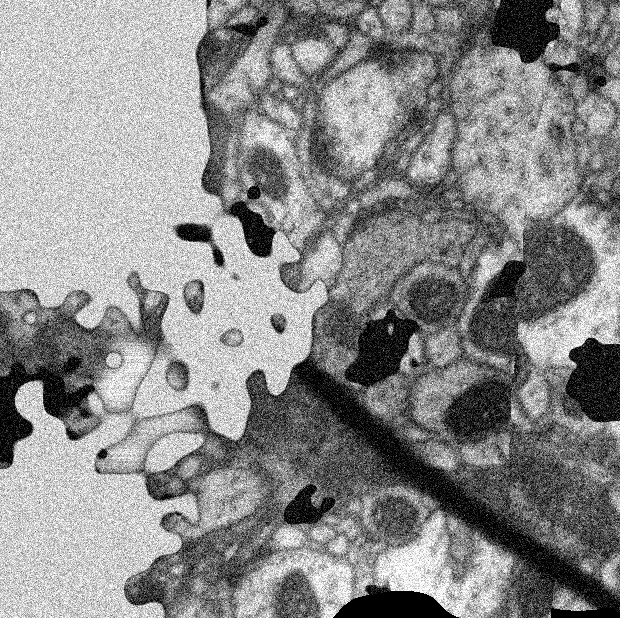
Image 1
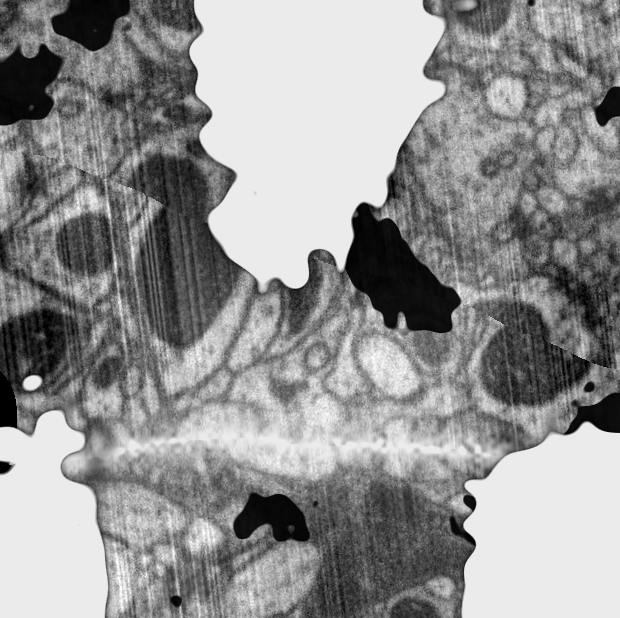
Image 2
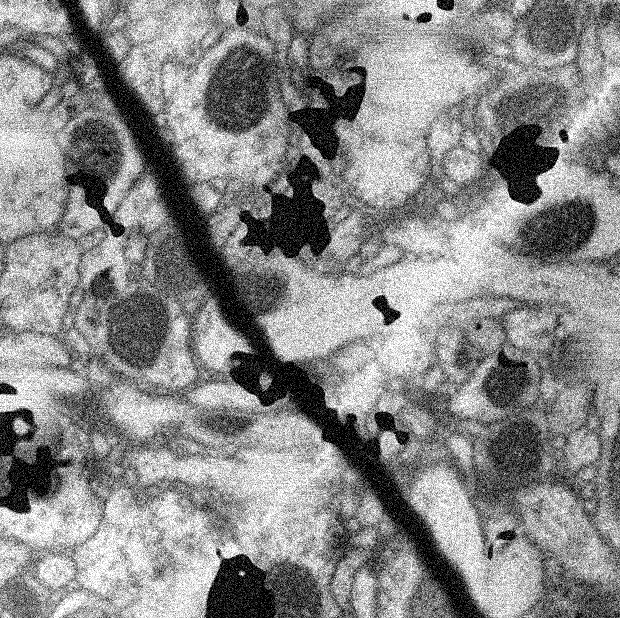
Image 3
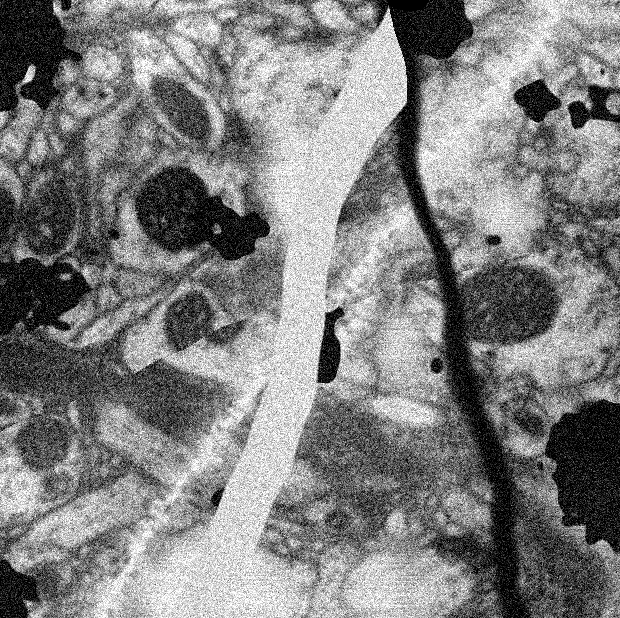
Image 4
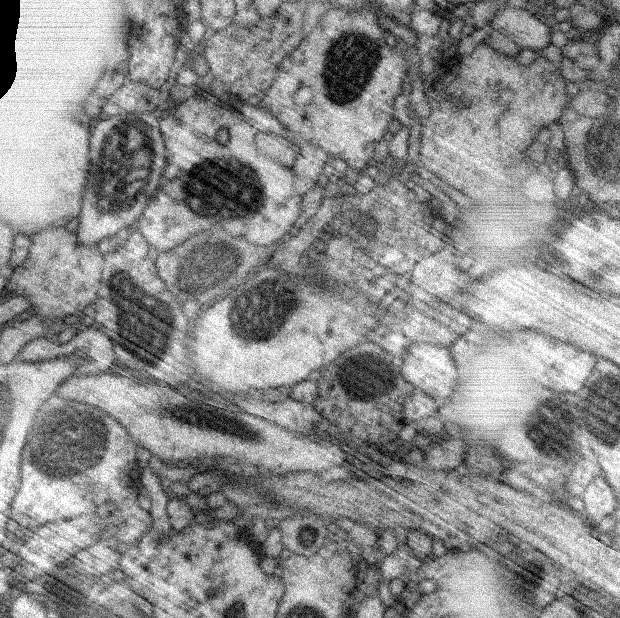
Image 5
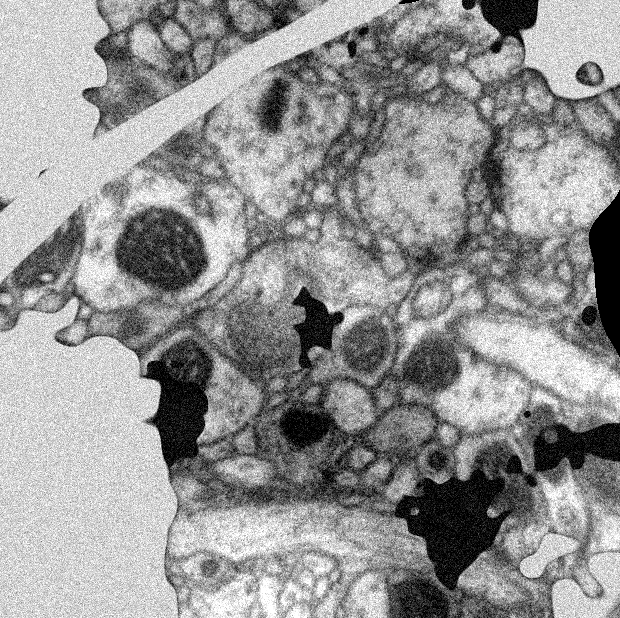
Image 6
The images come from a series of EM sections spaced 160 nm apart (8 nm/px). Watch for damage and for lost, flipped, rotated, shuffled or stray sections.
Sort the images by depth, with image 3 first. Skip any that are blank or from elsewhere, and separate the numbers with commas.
3, 5, 6, 4, 1, 2

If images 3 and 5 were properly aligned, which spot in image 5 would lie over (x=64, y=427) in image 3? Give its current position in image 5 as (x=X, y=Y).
(x=107, y=428)

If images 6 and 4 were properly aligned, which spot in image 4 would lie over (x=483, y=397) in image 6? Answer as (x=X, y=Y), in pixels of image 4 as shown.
(x=565, y=342)

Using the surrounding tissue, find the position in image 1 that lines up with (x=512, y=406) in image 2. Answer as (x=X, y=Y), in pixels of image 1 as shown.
(x=499, y=355)

